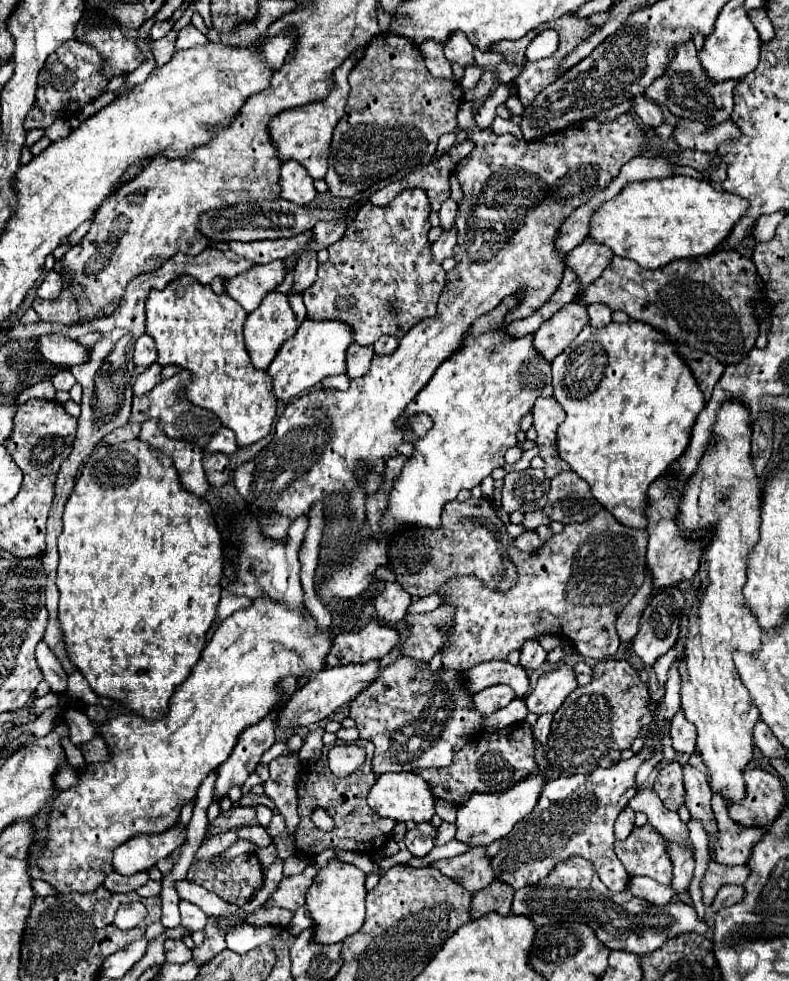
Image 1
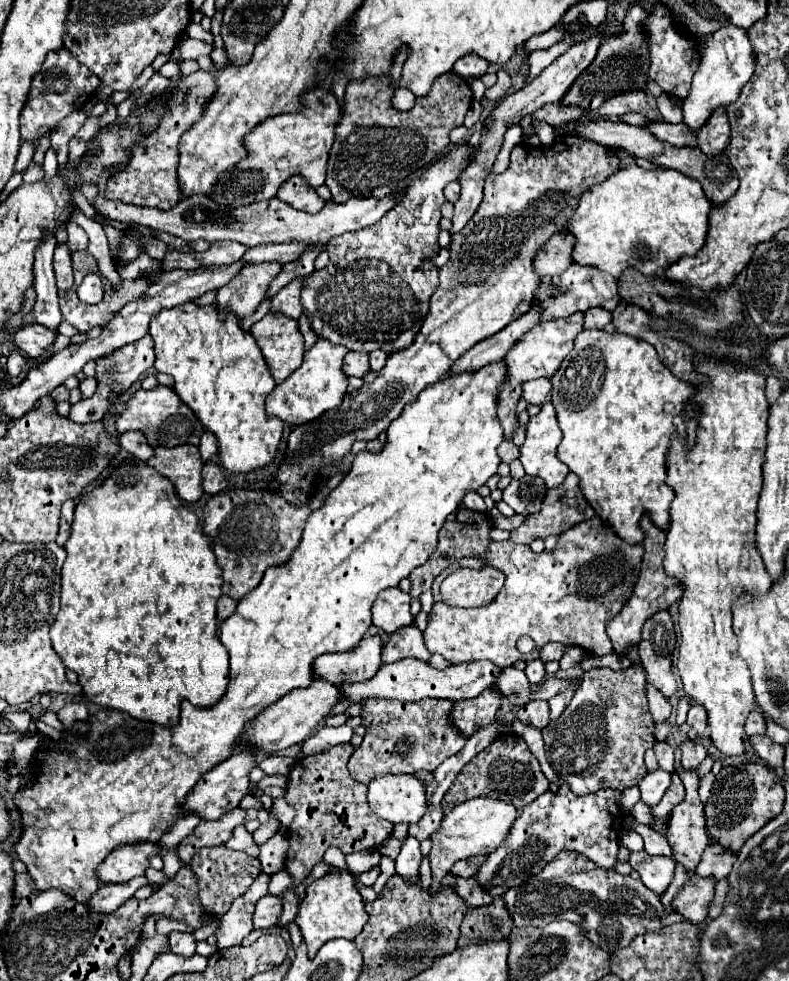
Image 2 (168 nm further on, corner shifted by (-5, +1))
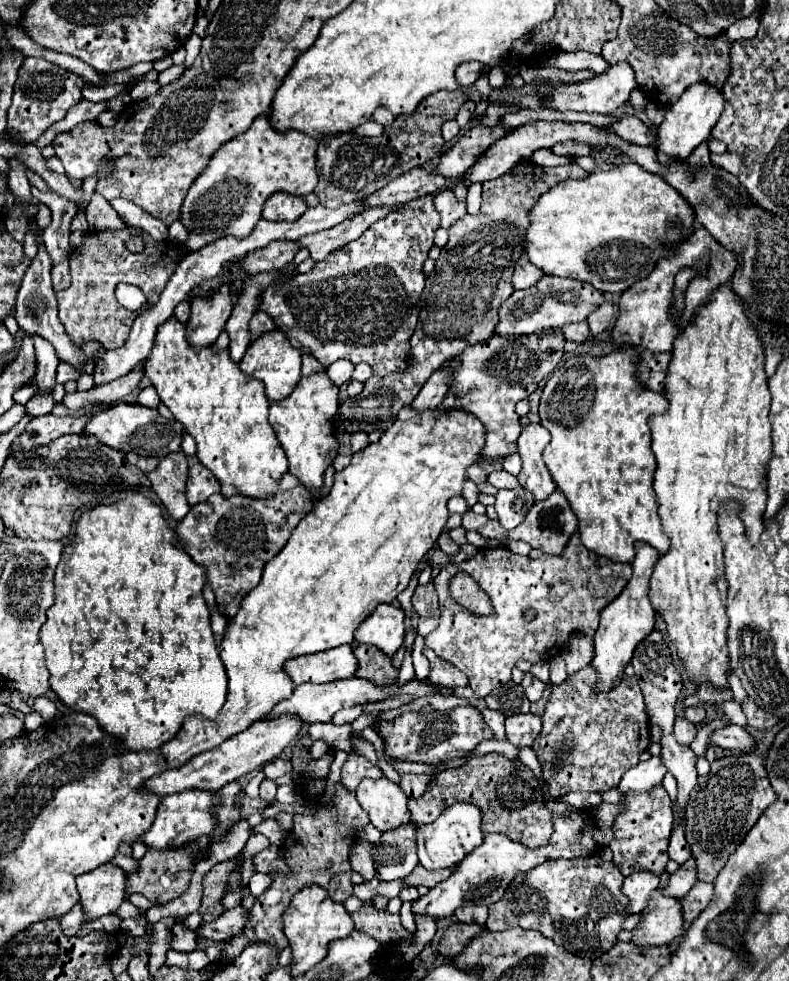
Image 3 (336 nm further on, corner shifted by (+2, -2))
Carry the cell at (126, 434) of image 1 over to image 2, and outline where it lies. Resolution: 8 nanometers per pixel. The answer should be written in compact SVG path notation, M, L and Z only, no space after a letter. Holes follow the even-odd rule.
M124 432L122 436L118 436L118 440L126 452L130 452L132 456L136 456L142 462L146 462L148 458L154 456L154 450L146 444L146 438L142 436L142 432Z

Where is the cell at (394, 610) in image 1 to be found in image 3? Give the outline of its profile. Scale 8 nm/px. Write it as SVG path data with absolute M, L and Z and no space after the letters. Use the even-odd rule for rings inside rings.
M381 603L367 619L363 619L359 631L355 631L355 639L359 643L371 643L387 655L395 655L403 645L403 633L405 613L391 603Z

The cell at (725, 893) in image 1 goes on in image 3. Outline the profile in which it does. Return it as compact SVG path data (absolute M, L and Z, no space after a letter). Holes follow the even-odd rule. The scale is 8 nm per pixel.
M703 881L695 883L693 889L683 897L685 921L687 923L695 921L699 917L699 913L709 907L711 897L713 897L713 883L703 883Z

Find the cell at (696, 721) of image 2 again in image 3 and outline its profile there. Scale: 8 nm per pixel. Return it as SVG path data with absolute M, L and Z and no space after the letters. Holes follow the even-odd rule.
M703 705L687 707L687 709L685 709L685 713L683 713L683 717L685 717L689 723L693 723L693 725L699 725L699 723L705 719L705 709L703 709Z

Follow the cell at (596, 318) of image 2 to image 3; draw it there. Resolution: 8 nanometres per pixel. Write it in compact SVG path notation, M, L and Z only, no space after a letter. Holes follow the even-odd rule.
M583 321L583 323L571 323L571 325L563 327L563 333L571 341L587 341L591 337L591 331L589 331L587 321Z

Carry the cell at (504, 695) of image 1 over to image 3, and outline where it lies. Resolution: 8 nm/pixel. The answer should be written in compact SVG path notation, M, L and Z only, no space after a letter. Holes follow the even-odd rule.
M455 707L449 711L433 711L427 717L419 711L407 711L393 721L377 725L377 733L385 741L385 753L401 761L417 763L441 763L453 757L467 755L479 741L491 739L491 729L485 725L483 715L477 707Z

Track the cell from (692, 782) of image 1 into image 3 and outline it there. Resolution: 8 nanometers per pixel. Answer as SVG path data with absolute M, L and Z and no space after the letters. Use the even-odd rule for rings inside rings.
M677 717L675 719L675 739L677 739L677 743L683 743L683 745L689 745L693 739L695 739L695 727L689 723L689 721L685 721L683 717Z

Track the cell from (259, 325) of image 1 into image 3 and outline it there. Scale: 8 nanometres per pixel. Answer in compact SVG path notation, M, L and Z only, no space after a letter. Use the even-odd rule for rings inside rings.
M279 329L267 331L263 339L253 339L239 365L245 373L263 379L265 395L269 401L285 399L301 379L301 351L295 351L295 347L287 343L287 335L283 335L283 331Z

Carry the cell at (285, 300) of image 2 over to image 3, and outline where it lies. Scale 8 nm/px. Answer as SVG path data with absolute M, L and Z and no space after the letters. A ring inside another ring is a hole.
M257 311L249 323L249 329L251 329L251 339L257 339L259 335L273 331L275 323L271 323L271 317L265 311Z

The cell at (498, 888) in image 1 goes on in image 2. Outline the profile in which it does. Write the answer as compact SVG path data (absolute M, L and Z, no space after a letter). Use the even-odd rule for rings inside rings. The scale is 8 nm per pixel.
M494 898L494 902L486 908L472 908L466 910L464 922L460 926L460 938L458 946L470 946L470 944L482 944L488 940L506 940L510 934L512 920L506 912L506 904L502 904L502 898Z

